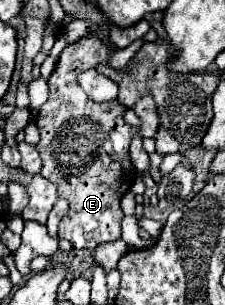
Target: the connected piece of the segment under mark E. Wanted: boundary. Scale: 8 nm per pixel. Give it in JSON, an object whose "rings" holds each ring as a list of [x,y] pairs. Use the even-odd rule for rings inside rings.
{"rings":[[[83,37],[65,47],[47,81],[49,99],[35,119],[41,135],[41,141],[37,143],[37,151],[43,159],[41,175],[51,183],[57,183],[59,197],[69,203],[69,211],[59,223],[59,239],[71,241],[75,249],[95,249],[99,243],[121,237],[123,211],[119,203],[135,179],[135,169],[129,159],[129,143],[133,137],[129,133],[133,133],[133,129],[123,119],[127,107],[117,101],[95,103],[77,83],[79,73],[97,67],[99,63],[109,65],[109,53],[111,49],[95,37]],[[109,133],[123,133],[125,149],[121,153],[115,153]]]}

